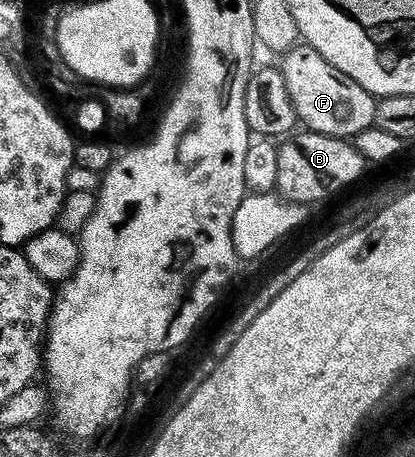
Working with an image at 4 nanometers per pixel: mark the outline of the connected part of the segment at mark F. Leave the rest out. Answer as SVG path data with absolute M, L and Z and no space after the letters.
M298 43L291 47L280 61L283 80L290 94L291 104L299 122L309 131L322 133L328 136L340 138L353 138L362 129L375 124L377 100L368 90L363 89L350 77L346 77L340 70L335 69L317 50L305 43Z

